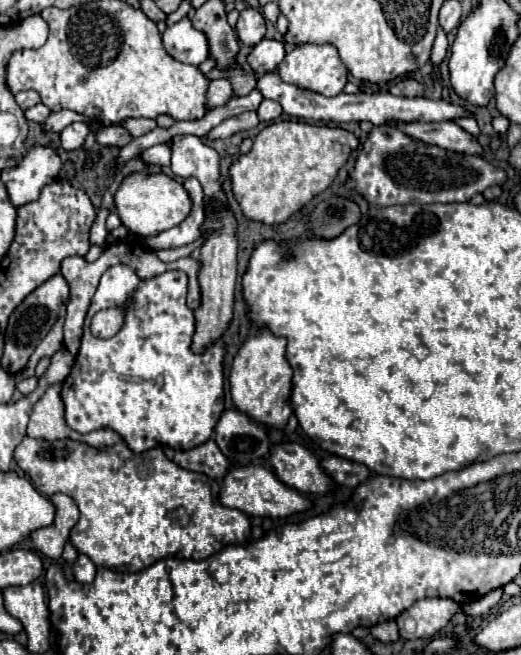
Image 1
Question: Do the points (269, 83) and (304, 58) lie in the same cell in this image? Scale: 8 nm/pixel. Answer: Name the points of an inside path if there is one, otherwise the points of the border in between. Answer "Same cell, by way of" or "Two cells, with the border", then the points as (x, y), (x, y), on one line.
Two cells, with the border (277, 71), (284, 82), (296, 84), (300, 88), (312, 90), (312, 92), (318, 92), (318, 94), (323, 94), (324, 96), (337, 96), (344, 91)

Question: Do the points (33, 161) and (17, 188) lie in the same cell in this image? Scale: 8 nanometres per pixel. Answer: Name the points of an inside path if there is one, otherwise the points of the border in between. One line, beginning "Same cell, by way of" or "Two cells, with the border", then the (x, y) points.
Same cell, by way of (26, 178), (23, 191)

